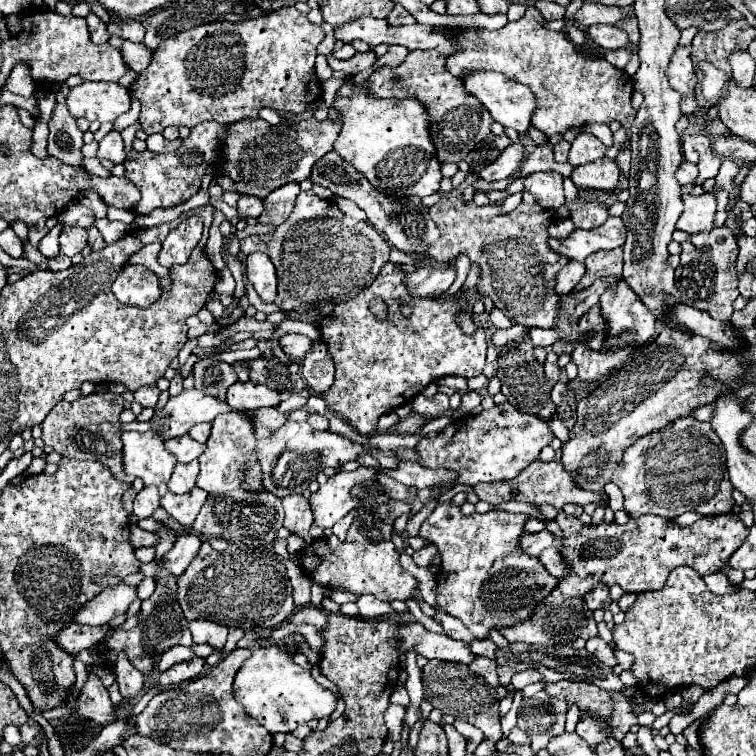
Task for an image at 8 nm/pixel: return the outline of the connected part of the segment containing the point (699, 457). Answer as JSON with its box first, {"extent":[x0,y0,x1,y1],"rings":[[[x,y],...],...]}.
{"extent":[613,417,733,519],"rings":[[[693,417],[677,419],[675,423],[667,425],[661,431],[649,433],[643,439],[637,439],[623,455],[617,471],[613,473],[613,483],[625,495],[625,513],[631,519],[641,515],[661,515],[673,519],[685,511],[697,511],[701,515],[721,515],[733,511],[733,497],[731,497],[731,483],[725,471],[725,449],[717,433],[711,429],[709,423],[701,423]]]}

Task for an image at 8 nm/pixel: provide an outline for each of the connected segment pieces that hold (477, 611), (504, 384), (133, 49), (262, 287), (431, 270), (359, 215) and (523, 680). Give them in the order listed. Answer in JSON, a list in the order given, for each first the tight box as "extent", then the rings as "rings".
[{"extent":[419,501,557,635],"rings":[[[451,501],[439,503],[437,509],[425,519],[419,529],[419,535],[427,541],[433,541],[441,551],[443,563],[437,575],[437,603],[449,615],[461,619],[465,627],[475,635],[487,635],[493,629],[495,621],[513,621],[513,617],[529,617],[533,609],[539,605],[543,597],[547,597],[555,587],[557,579],[541,567],[541,561],[525,555],[521,547],[513,545],[523,535],[523,525],[529,515],[515,515],[507,511],[489,511],[489,513],[473,513],[463,515],[459,505]]]},{"extent":[495,339,557,421],"rings":[[[525,339],[519,345],[507,345],[499,355],[499,359],[495,361],[495,371],[497,371],[497,377],[501,379],[501,391],[507,397],[507,401],[513,403],[513,407],[531,415],[541,415],[541,419],[545,421],[551,421],[557,415],[557,407],[551,401],[553,387],[545,377],[543,365],[535,359],[533,343],[529,339]]]},{"extent":[119,41,151,73],"rings":[[[123,41],[119,51],[121,51],[123,59],[125,59],[125,65],[129,69],[133,69],[135,73],[141,73],[149,65],[149,61],[151,61],[151,53],[145,49],[145,45],[139,45],[139,43]]]},{"extent":[245,253,277,303],"rings":[[[253,253],[245,259],[245,275],[255,287],[259,297],[267,303],[275,301],[277,295],[277,275],[271,259],[265,253]]]},{"extent":[403,263,455,297],"rings":[[[427,263],[423,267],[417,267],[413,273],[405,275],[403,283],[411,297],[439,297],[451,287],[455,278],[454,265]]]},{"extent":[337,199,367,221],"rings":[[[337,199],[337,205],[341,207],[341,211],[345,215],[349,215],[349,217],[353,217],[357,221],[367,221],[367,215],[353,201],[349,201],[349,199]]]},{"extent":[511,669,543,689],"rings":[[[529,669],[529,671],[517,673],[517,675],[513,677],[511,683],[513,683],[515,689],[523,689],[525,685],[537,683],[538,681],[543,681],[541,675],[539,675],[539,671],[537,671],[537,669]]]}]

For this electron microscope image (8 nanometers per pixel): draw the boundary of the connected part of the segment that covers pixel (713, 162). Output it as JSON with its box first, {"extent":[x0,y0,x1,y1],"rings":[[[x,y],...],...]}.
{"extent":[683,135,721,185],"rings":[[[683,135],[683,155],[685,155],[685,161],[695,163],[699,169],[695,185],[701,185],[705,179],[717,177],[721,157],[713,151],[709,137],[705,137],[705,135]]]}

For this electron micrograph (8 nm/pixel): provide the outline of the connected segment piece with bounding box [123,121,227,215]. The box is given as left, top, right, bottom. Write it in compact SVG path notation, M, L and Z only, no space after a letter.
M205 121L191 129L189 137L175 153L151 153L149 149L145 151L131 149L127 153L127 161L123 163L125 179L129 179L129 183L133 183L141 191L141 201L137 203L137 207L133 207L133 211L137 215L147 215L157 207L175 207L187 201L189 197L193 197L201 187L201 177L205 175L207 165L209 167L223 165L225 131L227 131L227 125Z

